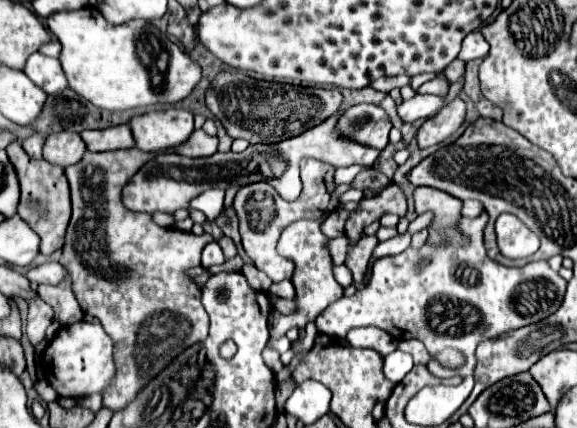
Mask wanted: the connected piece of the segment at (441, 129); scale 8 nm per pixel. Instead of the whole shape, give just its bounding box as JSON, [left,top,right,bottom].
[416,98,466,148]

